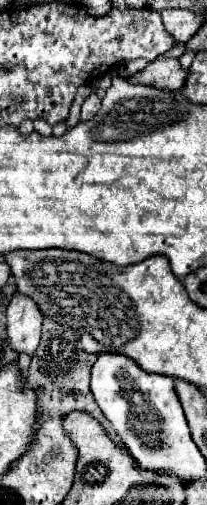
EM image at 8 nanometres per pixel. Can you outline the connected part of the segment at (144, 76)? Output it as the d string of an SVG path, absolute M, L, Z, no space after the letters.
M156 58L148 62L144 70L128 78L132 84L154 86L162 90L180 90L188 78L188 70L182 68L178 58Z

